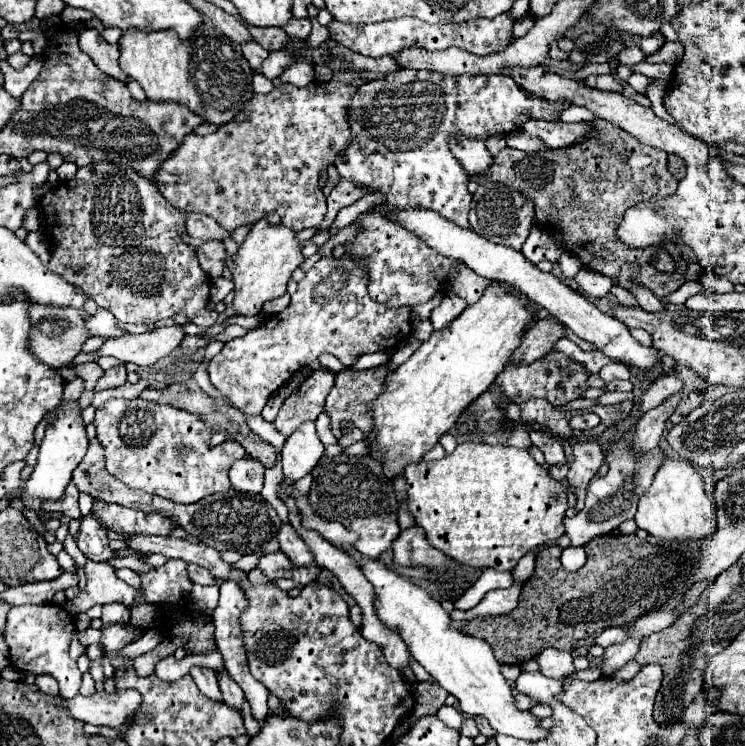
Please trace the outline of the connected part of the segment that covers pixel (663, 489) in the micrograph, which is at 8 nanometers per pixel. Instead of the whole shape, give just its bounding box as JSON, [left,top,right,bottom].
[635,456,715,544]

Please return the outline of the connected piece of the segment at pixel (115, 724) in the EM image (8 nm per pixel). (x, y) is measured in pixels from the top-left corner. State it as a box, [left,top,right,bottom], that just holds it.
[65,690,141,728]

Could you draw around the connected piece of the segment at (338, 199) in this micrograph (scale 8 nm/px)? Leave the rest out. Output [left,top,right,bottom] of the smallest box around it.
[315,180,367,234]

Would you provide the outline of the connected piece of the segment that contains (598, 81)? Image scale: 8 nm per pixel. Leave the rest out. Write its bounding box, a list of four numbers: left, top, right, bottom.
[585,74,621,92]

